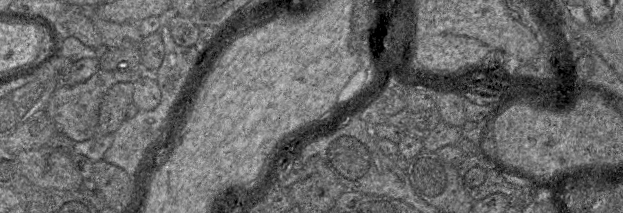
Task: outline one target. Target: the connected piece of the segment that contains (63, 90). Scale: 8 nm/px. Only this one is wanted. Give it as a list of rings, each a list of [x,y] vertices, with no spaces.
[[[98,69],[88,80],[75,85],[60,84],[52,95],[45,112],[55,123],[58,132],[74,142],[94,138],[99,120],[100,106],[107,91],[117,83],[135,83],[140,70],[107,71]]]

